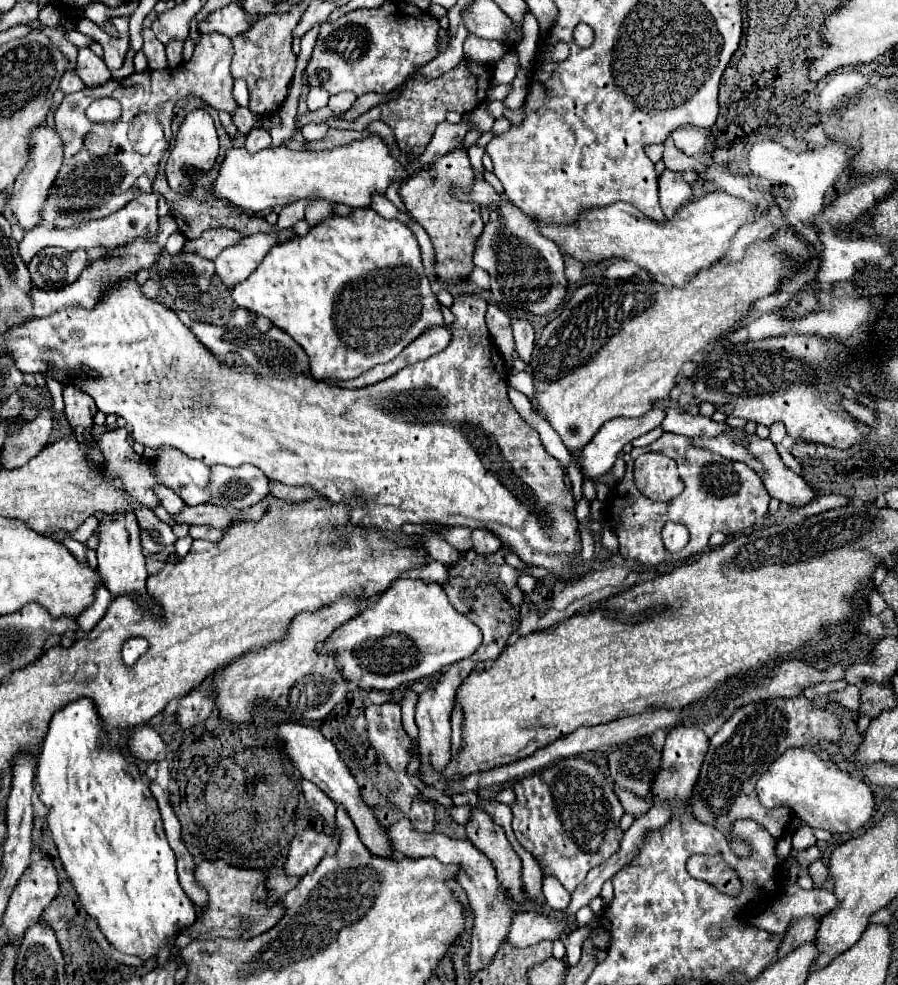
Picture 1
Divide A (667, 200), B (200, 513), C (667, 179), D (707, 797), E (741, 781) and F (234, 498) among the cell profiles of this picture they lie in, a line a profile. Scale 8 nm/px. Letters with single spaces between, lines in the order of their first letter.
A C
B
D E
F

